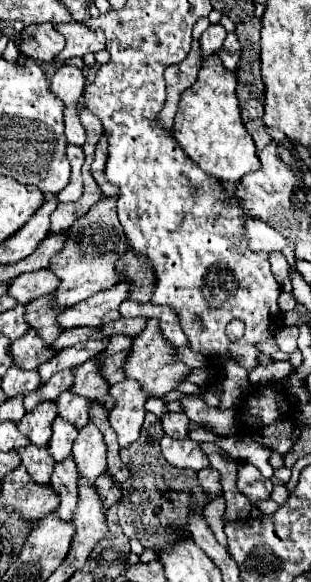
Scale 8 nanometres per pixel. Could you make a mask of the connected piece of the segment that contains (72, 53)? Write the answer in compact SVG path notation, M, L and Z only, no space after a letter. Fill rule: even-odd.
M59 23L55 29L67 39L67 45L57 59L61 63L65 63L69 57L83 57L85 53L97 53L105 49L105 33L91 31L85 23Z

